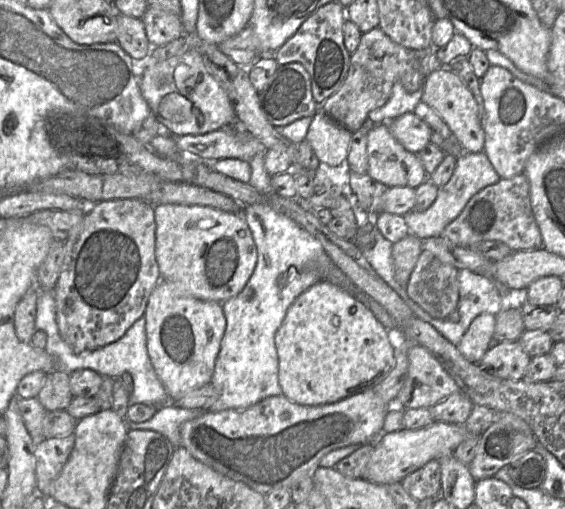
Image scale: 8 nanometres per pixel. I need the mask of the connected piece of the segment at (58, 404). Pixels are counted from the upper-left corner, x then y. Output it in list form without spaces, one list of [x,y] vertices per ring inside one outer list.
[[[64,370],[47,373],[37,398],[47,411],[66,410],[74,398],[70,389],[70,373]]]

